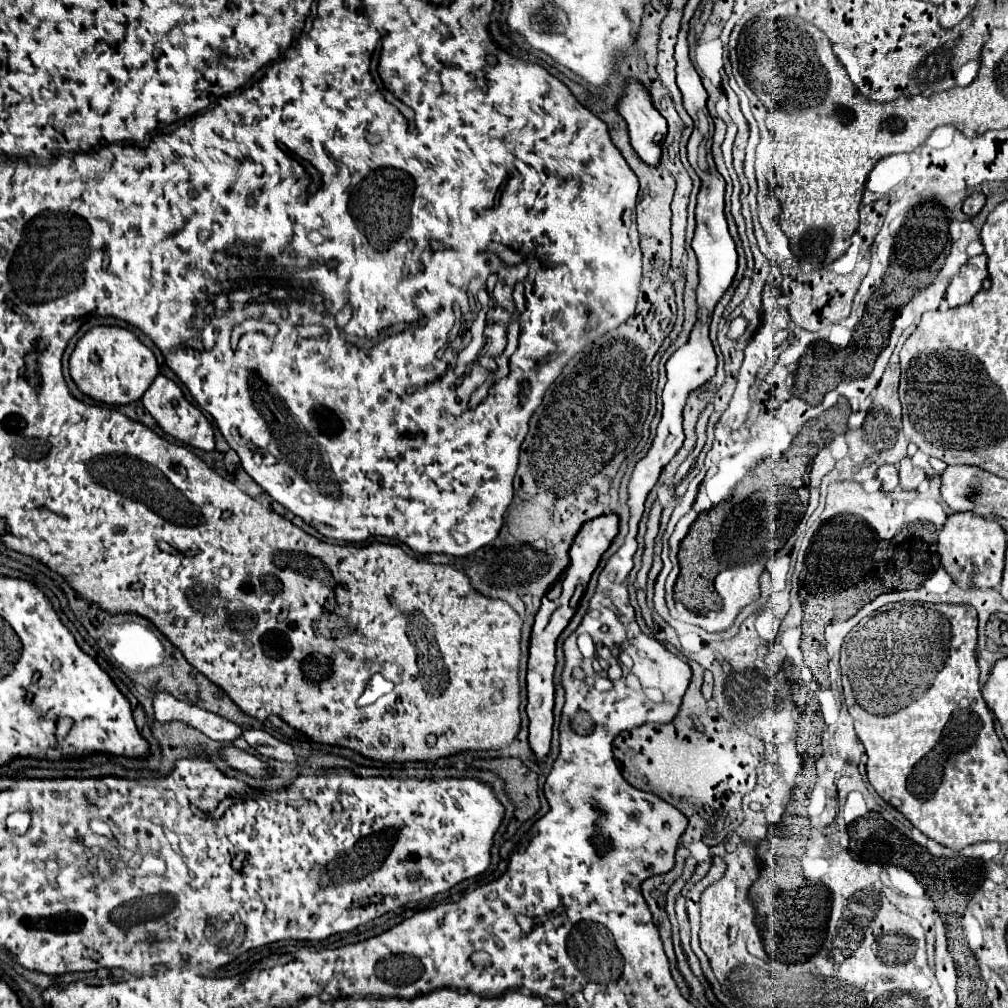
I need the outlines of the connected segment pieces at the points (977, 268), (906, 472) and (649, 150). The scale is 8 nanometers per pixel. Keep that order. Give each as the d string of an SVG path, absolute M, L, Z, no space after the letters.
M983 253L967 259L967 263L961 265L959 273L951 279L947 287L949 307L959 307L969 303L975 297L975 293L981 289L985 277L987 277L987 255Z
M905 457L905 459L901 461L901 465L899 465L899 477L901 477L901 483L899 483L899 485L901 485L905 491L913 491L913 489L917 489L917 485L919 485L927 475L925 475L925 471L923 471L921 467L915 467L909 457Z
M627 79L625 93L617 101L617 113L627 121L631 145L637 155L645 163L657 165L661 143L667 135L667 121L653 109L649 93L645 93L645 87L639 81Z

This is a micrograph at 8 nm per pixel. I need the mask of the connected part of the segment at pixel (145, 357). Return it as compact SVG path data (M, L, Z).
M93 327L75 345L69 359L69 373L81 393L107 405L129 405L143 397L159 373L157 359L129 329Z

